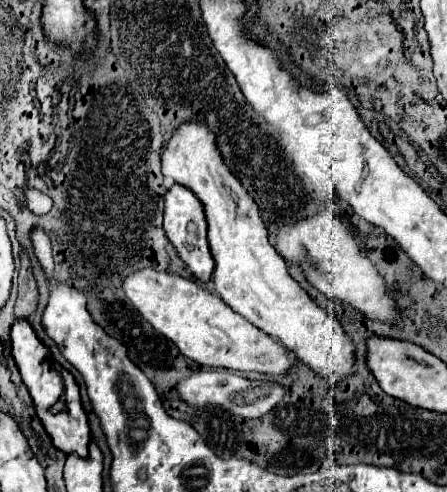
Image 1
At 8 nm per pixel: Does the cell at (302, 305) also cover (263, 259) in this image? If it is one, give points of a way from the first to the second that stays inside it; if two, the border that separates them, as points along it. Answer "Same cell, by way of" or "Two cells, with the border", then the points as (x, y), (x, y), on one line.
Same cell, by way of (277, 284)

